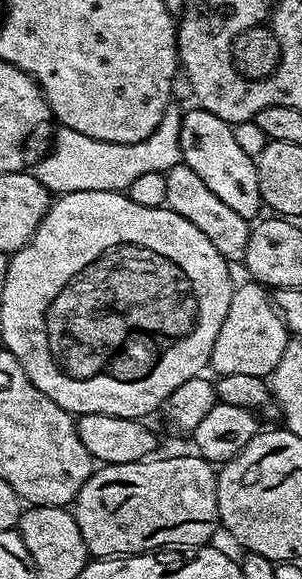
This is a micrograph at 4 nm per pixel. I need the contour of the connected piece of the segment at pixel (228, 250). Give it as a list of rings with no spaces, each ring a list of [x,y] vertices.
[[[180,164],[167,171],[166,175],[167,209],[177,212],[177,216],[185,216],[185,220],[189,220],[193,228],[198,228],[207,237],[209,244],[213,244],[213,248],[221,252],[221,256],[228,264],[242,263],[245,248],[249,248],[249,236],[251,235],[248,219],[237,216],[237,212],[233,212],[229,204],[223,203],[209,189],[209,184],[205,184],[205,180],[201,180],[201,176],[193,172],[193,168]]]

